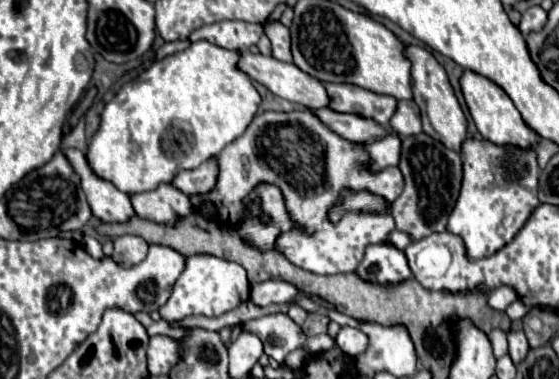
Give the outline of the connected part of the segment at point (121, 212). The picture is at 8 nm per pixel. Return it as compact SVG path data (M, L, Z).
M65 149L63 153L81 179L81 189L87 195L87 203L91 207L93 217L101 221L127 221L135 215L129 195L123 195L123 191L111 187L111 183L99 179L99 175L95 175L95 171L87 167L87 157L83 151Z

